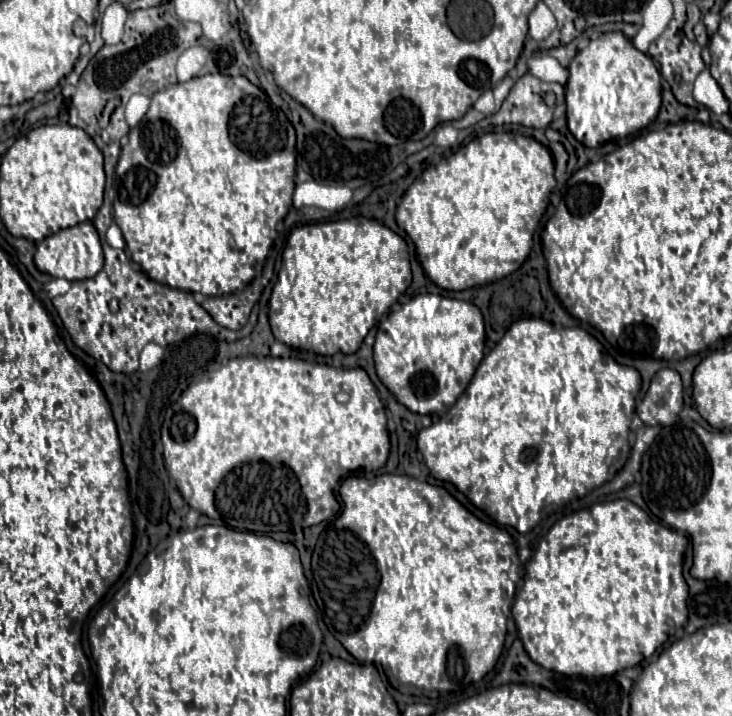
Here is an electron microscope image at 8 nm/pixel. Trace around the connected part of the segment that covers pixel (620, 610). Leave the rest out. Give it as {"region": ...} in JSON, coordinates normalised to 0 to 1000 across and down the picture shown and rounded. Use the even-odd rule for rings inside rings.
{"region":[[[861,698],[822,701],[760,729],[719,788],[716,816],[699,846],[721,916],[773,944],[836,944],[888,919],[940,865],[940,816],[932,804],[937,760],[934,743],[893,729]]]}

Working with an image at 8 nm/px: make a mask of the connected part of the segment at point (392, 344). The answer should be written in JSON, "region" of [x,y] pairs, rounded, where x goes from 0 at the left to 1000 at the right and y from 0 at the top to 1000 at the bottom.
{"region":[[[574,411],[536,433],[519,453],[511,478],[514,522],[560,575],[612,575],[637,545],[661,500],[661,447],[653,427],[601,411]]]}

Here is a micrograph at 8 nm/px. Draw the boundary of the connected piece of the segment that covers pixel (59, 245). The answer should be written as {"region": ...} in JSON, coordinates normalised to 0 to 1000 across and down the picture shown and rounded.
{"region":[[[109,310],[98,318],[87,318],[71,330],[63,330],[46,355],[46,366],[55,380],[63,380],[77,388],[90,388],[90,391],[115,391],[126,388],[139,377],[142,369],[142,355],[139,355],[139,341],[134,332],[134,324],[126,310]]]}

